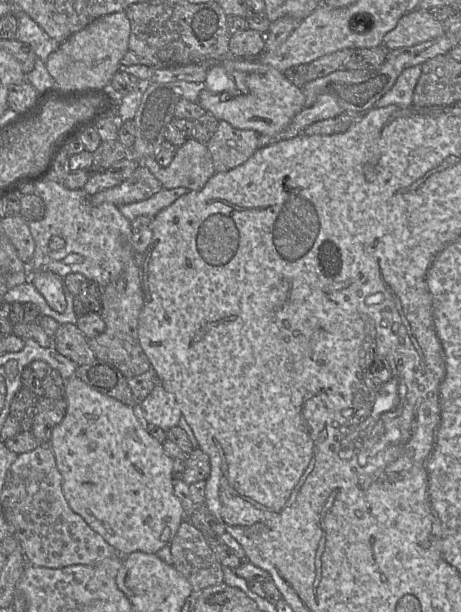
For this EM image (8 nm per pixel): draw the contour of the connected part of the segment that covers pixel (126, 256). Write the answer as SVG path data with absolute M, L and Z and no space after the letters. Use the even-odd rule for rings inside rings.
M52 176L37 182L34 186L34 194L39 196L45 204L45 214L41 220L29 221L28 226L35 242L35 251L31 261L27 264L30 272L49 271L64 278L71 273L80 273L87 280L94 281L101 287L105 287L121 274L125 264L134 257L132 245L131 222L112 203L92 205L90 196L83 189L71 190L66 188L62 182ZM53 236L59 236L66 242L65 247L60 250L51 250L49 242Z

